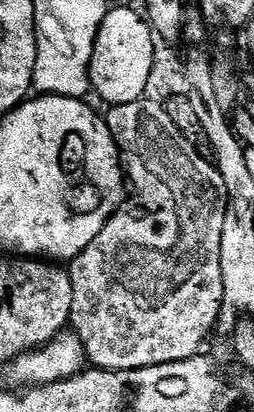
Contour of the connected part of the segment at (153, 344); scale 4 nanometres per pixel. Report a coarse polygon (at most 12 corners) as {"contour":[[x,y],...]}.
{"contour":[[165,108],[105,123],[128,196],[68,265],[116,371],[203,352],[220,189]]}

